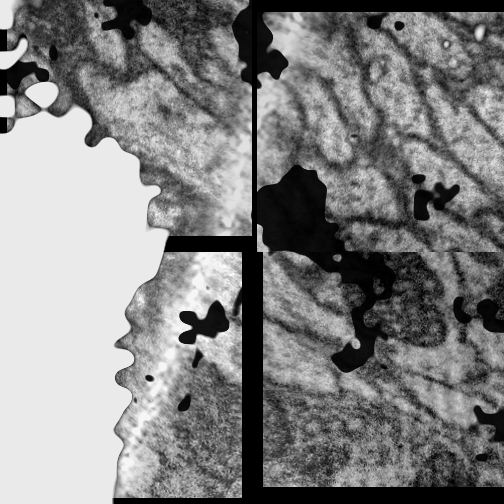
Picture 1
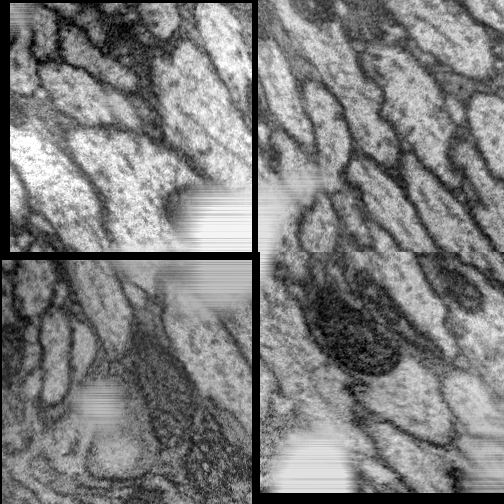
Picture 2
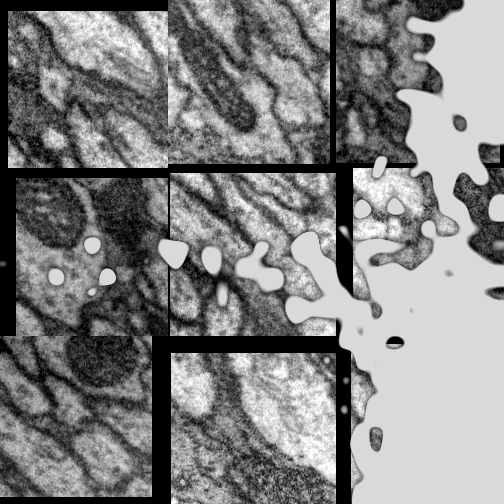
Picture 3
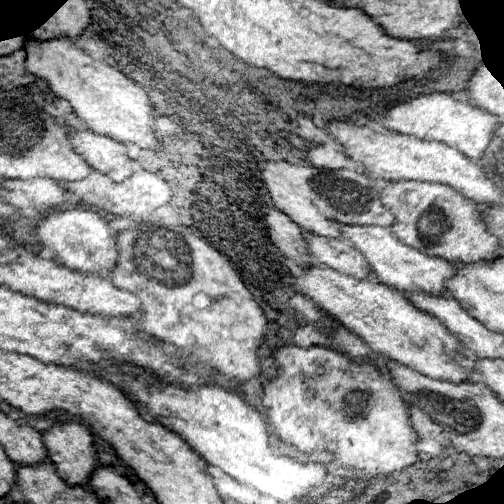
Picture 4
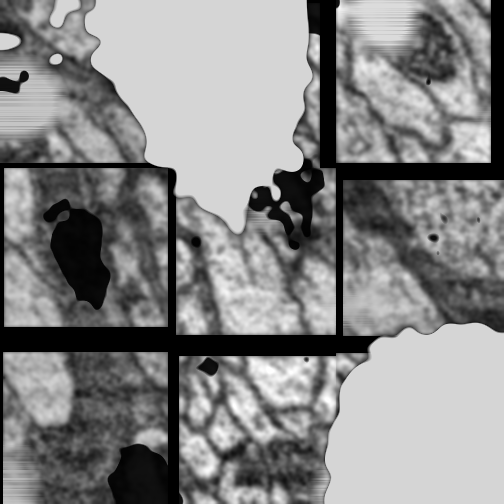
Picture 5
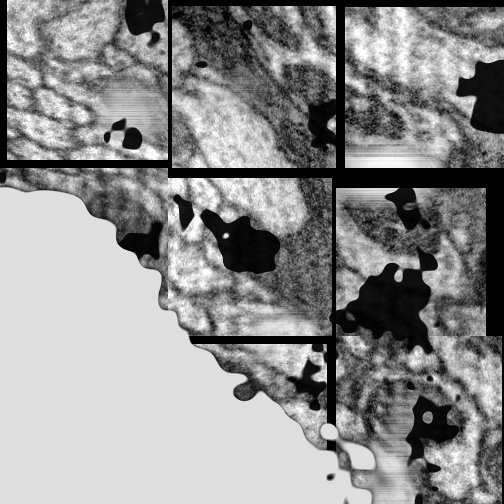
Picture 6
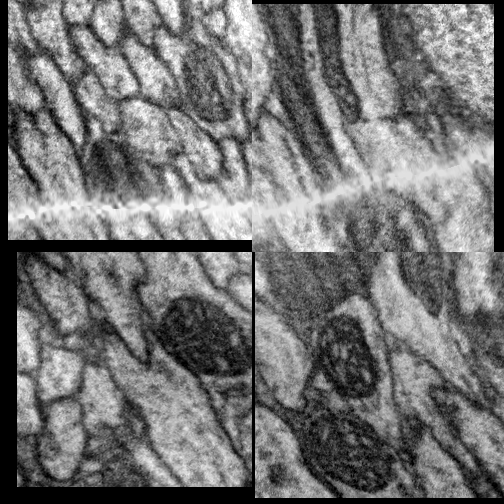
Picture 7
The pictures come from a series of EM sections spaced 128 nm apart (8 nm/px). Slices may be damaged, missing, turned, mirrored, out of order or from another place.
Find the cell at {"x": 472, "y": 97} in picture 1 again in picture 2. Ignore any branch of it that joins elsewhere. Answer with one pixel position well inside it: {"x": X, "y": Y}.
{"x": 491, "y": 121}

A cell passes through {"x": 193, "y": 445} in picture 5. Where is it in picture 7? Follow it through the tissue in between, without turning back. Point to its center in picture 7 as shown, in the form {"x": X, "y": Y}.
{"x": 115, "y": 74}

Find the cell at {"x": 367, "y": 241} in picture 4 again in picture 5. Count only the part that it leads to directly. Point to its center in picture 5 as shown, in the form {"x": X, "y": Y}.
{"x": 400, "y": 103}

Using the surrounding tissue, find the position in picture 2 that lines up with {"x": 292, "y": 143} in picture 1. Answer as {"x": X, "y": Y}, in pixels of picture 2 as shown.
{"x": 283, "y": 111}

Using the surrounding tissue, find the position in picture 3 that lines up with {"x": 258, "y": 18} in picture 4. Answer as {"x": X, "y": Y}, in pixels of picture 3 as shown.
{"x": 85, "y": 21}

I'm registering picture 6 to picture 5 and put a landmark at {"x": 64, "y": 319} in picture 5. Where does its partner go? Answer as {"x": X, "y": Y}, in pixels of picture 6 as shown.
{"x": 234, "y": 105}

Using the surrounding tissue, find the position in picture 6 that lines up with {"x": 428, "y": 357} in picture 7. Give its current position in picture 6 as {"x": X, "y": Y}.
{"x": 451, "y": 299}

